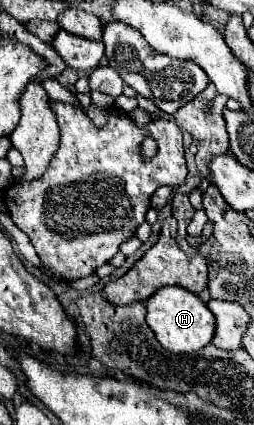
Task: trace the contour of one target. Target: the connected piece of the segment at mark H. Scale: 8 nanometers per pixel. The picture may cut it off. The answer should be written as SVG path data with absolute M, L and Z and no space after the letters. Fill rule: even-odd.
M165 286L153 294L147 302L147 324L155 332L157 340L173 354L179 352L199 352L205 348L215 336L215 316L207 310L207 306L199 300L199 296L183 290L181 286Z

